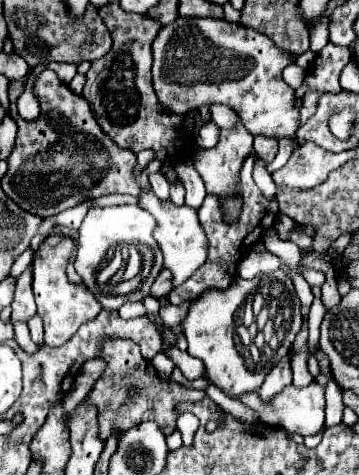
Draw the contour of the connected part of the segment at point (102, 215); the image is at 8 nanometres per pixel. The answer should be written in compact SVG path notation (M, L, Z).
M121 205L121 207L95 207L95 209L89 209L89 213L85 215L81 227L79 227L79 247L77 247L77 257L75 257L75 271L79 273L79 277L83 279L83 283L95 293L95 297L99 297L101 305L105 309L119 309L125 301L141 301L143 297L147 297L147 291L137 289L133 293L127 293L127 295L111 295L109 289L105 289L105 285L97 283L97 277L103 275L101 271L105 271L105 265L111 263L111 259L115 257L115 253L125 245L139 245L139 243L145 243L153 249L153 275L151 279L157 275L157 267L163 263L163 255L161 255L161 249L157 245L157 241L151 237L155 229L155 219L139 209L137 205Z

